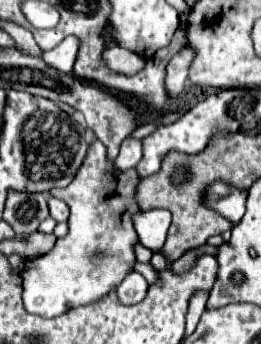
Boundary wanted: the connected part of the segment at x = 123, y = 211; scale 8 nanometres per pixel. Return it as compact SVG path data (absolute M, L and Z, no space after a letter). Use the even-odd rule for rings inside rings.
M95 139L89 145L89 151L79 167L79 173L75 173L75 179L65 189L49 191L51 195L63 199L69 207L69 233L55 241L55 247L41 255L37 261L27 261L25 269L21 271L23 277L23 305L29 313L39 317L57 317L65 313L71 307L95 303L103 295L107 295L113 287L117 287L123 277L133 269L135 255L133 255L133 243L137 241L137 233L131 223L131 215L139 211L135 203L135 189L137 189L139 177L135 169L121 173L115 171L113 163L105 157L105 145Z

